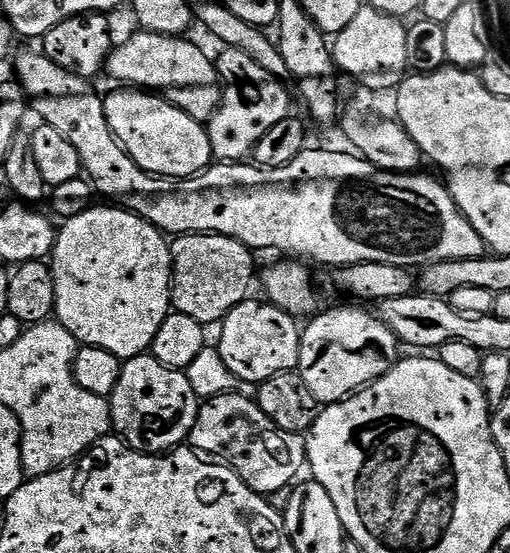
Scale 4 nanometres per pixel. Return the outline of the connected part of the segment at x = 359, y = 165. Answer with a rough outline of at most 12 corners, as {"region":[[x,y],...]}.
{"region":[[18,59],[106,201],[162,234],[421,270],[479,260],[440,179],[309,146],[144,172],[90,81]]}

